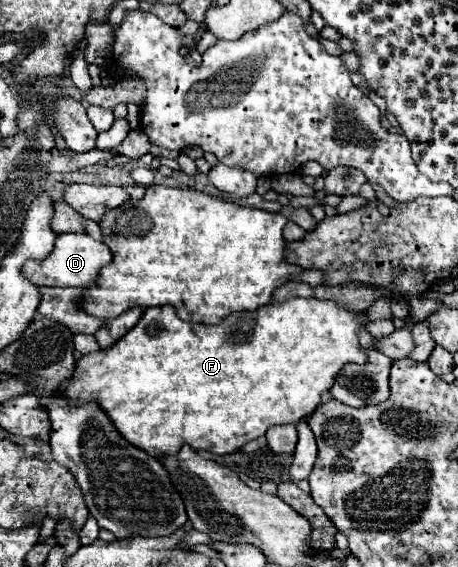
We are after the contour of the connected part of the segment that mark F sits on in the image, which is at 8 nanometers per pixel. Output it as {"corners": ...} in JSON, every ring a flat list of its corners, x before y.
{"corners":[[293,298,293,300,281,302,281,304,279,302,265,304,255,312,235,312,235,314,227,316,225,322,215,324,215,326,185,322,175,314,173,306,147,308,143,312,143,318,135,324,135,328,129,334,125,334,123,338,119,338,111,348,81,356,75,362,73,378,69,378,69,382,65,384,61,394,71,402,71,406,81,406,85,402,97,402,97,406,101,406,101,410,105,410,105,414,109,416,109,420,117,428,117,432,127,442,137,446,139,450,145,450,145,454,149,454,149,456,155,456,155,458,173,456,173,454,177,454,177,450,181,450,183,444,191,446,193,450,209,450,213,454,233,454,247,442,263,436,271,426,295,424,301,418,309,416,321,404,321,394,333,386,333,376,347,362,363,364,367,360,365,352,361,350,359,340,357,340,357,330,365,328,367,322,361,322,359,318,361,318,361,314,353,314,353,312,337,306,335,302,325,302,325,300,315,300,315,298]]}

